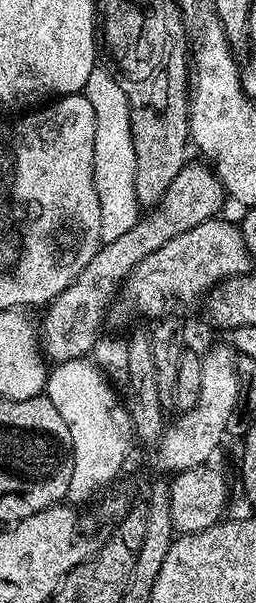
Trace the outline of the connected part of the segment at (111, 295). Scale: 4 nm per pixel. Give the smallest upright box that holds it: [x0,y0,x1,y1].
[39,162,227,364]

